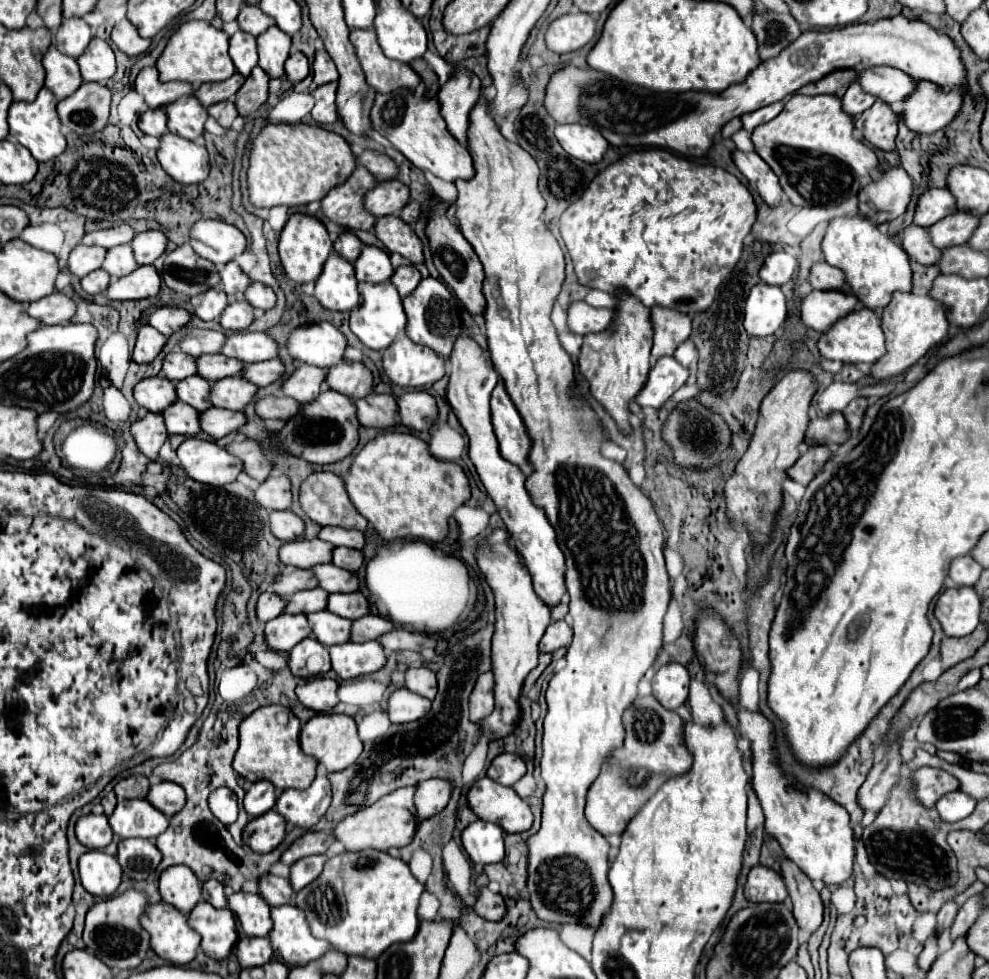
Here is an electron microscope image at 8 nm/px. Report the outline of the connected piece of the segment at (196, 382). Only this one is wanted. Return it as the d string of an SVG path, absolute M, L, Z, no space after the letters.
M192 375L192 377L186 377L176 383L176 397L178 397L178 401L188 403L196 411L204 411L204 409L212 407L208 401L208 389L210 389L210 383L204 377Z

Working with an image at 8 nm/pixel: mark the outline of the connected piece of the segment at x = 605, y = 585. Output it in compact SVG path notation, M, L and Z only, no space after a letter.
M480 101L474 107L474 113L470 113L470 129L468 129L468 147L470 147L470 155L474 159L474 177L468 181L458 179L456 187L458 187L458 199L454 203L456 207L456 219L460 221L460 231L466 237L466 241L474 247L478 259L484 265L486 271L486 279L484 279L484 297L486 297L486 311L484 311L484 319L486 319L486 331L488 331L488 351L492 357L492 363L498 371L498 375L504 379L506 391L510 395L510 399L514 401L518 413L522 415L528 435L532 439L532 449L530 449L530 461L534 465L532 475L526 481L526 487L530 489L530 497L534 499L534 503L538 507L542 507L546 511L546 517L550 521L550 525L554 525L556 529L556 537L558 537L558 545L566 557L566 589L570 593L570 617L572 617L572 627L574 627L574 641L568 647L566 653L566 667L562 671L558 671L546 689L546 703L548 703L548 713L544 717L544 737L542 737L542 759L540 759L540 771L542 771L542 779L546 783L546 791L544 791L544 809L542 809L542 827L536 835L528 837L528 893L530 893L530 903L532 909L536 913L538 919L548 921L548 923L584 923L588 927L592 927L594 931L598 929L598 923L602 923L602 917L610 911L612 901L614 901L614 893L612 887L608 883L608 841L586 821L584 817L584 803L586 803L586 795L588 789L592 785L592 781L596 781L602 763L612 755L614 749L622 747L624 741L624 727L622 727L622 715L626 711L626 707L630 707L636 699L636 691L638 691L638 683L644 677L644 673L648 671L648 667L652 667L660 647L662 647L662 621L668 609L668 601L670 601L670 579L666 573L666 565L664 565L664 535L662 535L662 523L654 511L652 501L630 481L626 469L612 461L606 459L600 453L600 443L604 441L604 435L598 427L598 419L596 413L580 401L572 399L572 381L574 381L574 365L570 361L570 355L562 349L558 335L556 335L556 327L550 321L550 313L552 313L552 305L560 293L560 287L564 283L564 253L556 241L556 237L550 233L550 229L546 227L546 223L542 221L542 211L544 211L544 197L538 189L538 165L536 161L524 151L520 149L518 143L510 143L506 141L500 131L498 125L494 121L494 117L490 117L488 113L488 103Z

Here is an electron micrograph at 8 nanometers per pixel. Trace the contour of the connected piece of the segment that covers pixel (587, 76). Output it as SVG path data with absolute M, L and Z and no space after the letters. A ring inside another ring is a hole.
M890 17L876 23L854 23L840 29L806 31L796 41L792 41L778 57L772 61L762 61L746 81L730 85L722 93L686 91L686 93L656 93L638 85L622 83L606 73L594 69L564 67L550 77L546 89L546 109L556 119L556 123L580 123L598 129L610 145L656 145L662 149L672 149L686 157L702 157L708 153L714 135L734 117L756 111L770 103L782 101L794 95L800 87L814 83L826 73L838 69L870 69L876 65L896 67L910 77L916 77L916 91L904 101L902 119L914 133L930 135L946 129L958 117L964 101L966 87L966 67L962 65L960 49L954 41L932 29L918 19ZM944 85L952 91L944 93Z

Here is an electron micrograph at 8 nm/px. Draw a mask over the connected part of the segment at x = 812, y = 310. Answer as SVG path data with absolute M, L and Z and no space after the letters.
M812 291L802 299L802 321L808 329L826 333L838 319L858 307L854 295L842 291Z

